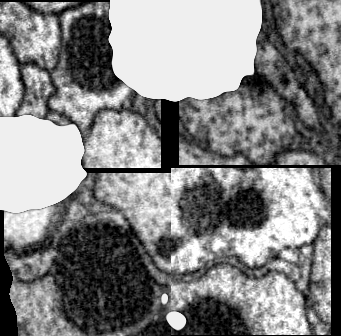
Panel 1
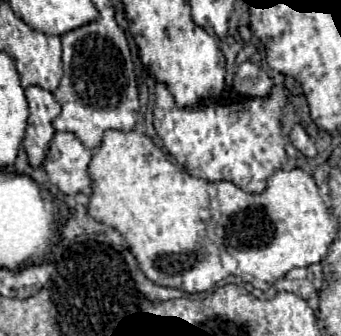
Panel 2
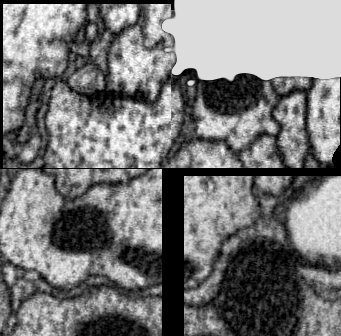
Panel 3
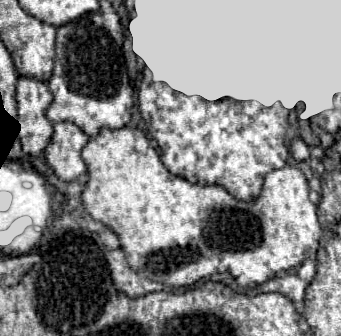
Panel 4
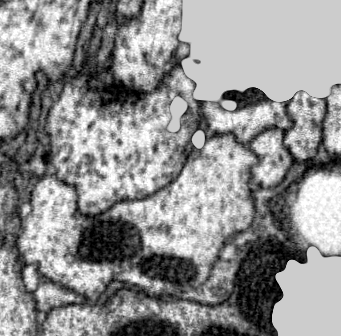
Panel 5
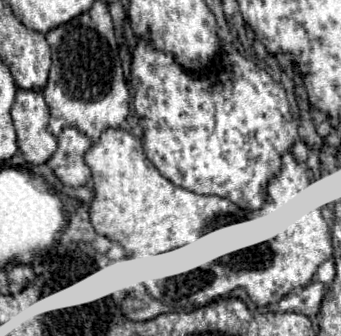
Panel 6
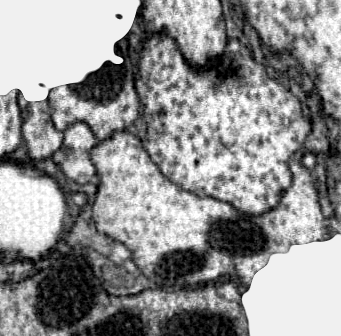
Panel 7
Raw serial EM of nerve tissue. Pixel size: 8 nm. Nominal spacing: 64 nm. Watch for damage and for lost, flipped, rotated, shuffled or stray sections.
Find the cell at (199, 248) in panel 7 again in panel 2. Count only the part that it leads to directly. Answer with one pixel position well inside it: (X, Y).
(178, 226)

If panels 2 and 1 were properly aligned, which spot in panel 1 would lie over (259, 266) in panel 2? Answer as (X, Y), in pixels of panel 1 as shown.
(253, 248)

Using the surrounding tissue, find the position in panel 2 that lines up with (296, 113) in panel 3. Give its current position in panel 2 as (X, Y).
(36, 111)

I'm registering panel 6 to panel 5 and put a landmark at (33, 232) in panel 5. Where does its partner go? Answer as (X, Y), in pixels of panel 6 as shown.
(315, 234)

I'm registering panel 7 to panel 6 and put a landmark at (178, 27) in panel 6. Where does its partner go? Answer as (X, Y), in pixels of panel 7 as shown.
(189, 34)

